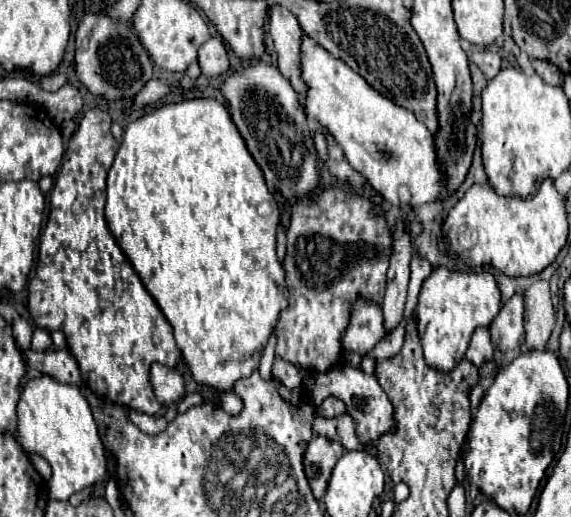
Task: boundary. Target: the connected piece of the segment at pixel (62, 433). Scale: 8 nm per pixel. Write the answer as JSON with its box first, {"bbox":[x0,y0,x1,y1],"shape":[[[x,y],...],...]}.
{"bbox":[16,375,108,501],"shape":[[[50,375],[34,377],[20,393],[16,415],[18,443],[26,453],[38,453],[52,467],[52,479],[48,481],[50,499],[68,501],[72,493],[108,479],[104,445],[100,441],[90,405],[84,397],[84,387],[60,383]]]}

